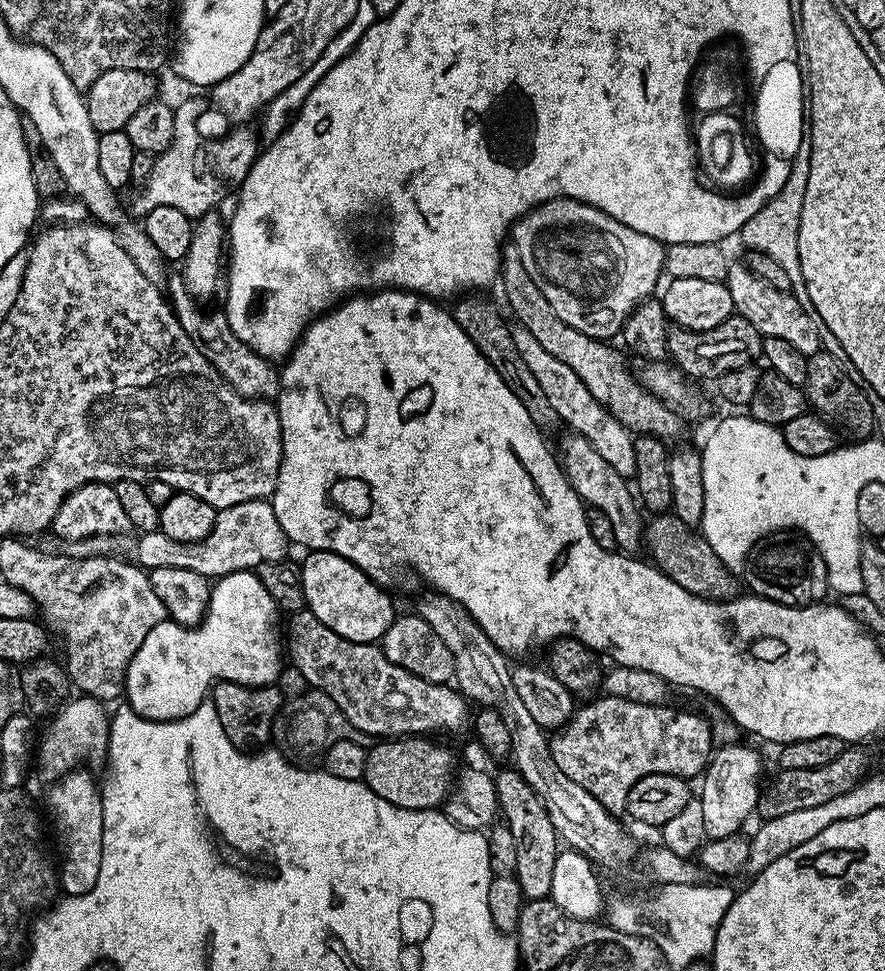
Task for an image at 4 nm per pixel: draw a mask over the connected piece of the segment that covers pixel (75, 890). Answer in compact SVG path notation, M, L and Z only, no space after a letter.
M72 770L60 777L51 785L48 792L48 808L60 827L60 844L64 847L64 861L58 864L58 884L64 896L77 896L94 890L94 882L98 882L98 870L102 870L102 834L104 833L104 819L102 818L102 795L95 780L88 772Z

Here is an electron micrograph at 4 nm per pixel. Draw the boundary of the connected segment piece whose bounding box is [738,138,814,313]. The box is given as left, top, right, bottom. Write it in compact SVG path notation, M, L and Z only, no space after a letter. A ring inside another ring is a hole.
M805 138L796 155L791 157L792 168L787 169L788 177L782 190L778 190L778 194L774 194L774 198L770 198L770 202L766 202L766 206L762 206L762 210L758 210L758 214L740 228L738 240L745 244L748 252L770 254L770 258L786 270L792 283L791 293L798 298L802 310L814 313L814 302L810 302L810 293L806 291L806 278L802 278L802 262L798 256L798 222L802 218L802 202L806 202L806 182L810 182L811 149L811 139Z

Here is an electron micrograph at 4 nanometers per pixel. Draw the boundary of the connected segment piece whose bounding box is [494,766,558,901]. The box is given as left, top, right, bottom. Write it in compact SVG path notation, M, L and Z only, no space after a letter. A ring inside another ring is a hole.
M508 766L494 776L496 782L496 802L502 816L505 816L506 827L512 831L518 846L518 866L515 870L518 886L522 886L525 901L543 900L551 897L554 882L554 862L558 855L558 837L550 822L546 806L538 794L522 778L515 767Z

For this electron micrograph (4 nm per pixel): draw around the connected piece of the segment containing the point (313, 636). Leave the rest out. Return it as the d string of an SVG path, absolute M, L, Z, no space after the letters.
M307 608L293 613L286 628L286 652L299 674L315 691L325 692L336 704L337 711L347 720L346 724L370 738L400 738L409 735L430 734L432 730L458 730L469 723L469 701L459 689L450 684L426 682L402 666L397 666L386 654L381 645L350 642L330 630L325 623Z

